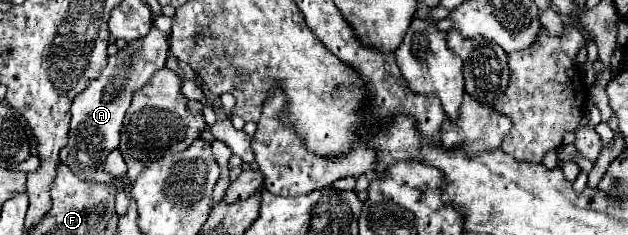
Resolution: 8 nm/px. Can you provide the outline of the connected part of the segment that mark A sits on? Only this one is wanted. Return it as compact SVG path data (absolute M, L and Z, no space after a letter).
M150 28L144 38L128 42L126 48L118 50L114 56L108 56L108 66L102 70L100 78L94 80L84 92L80 92L72 102L72 122L70 122L70 142L62 148L60 158L62 164L70 166L70 170L82 180L94 182L110 182L112 176L104 172L104 162L108 152L118 148L120 130L124 122L124 114L130 108L132 94L142 88L156 70L165 67L166 58L170 54L170 38L162 34L158 28Z

